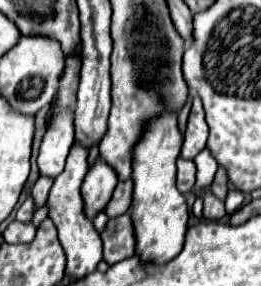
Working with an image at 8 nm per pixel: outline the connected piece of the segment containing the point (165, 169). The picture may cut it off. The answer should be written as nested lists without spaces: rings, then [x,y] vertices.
[[[165,114],[157,122],[149,122],[145,138],[135,146],[133,154],[133,226],[137,236],[137,254],[143,262],[169,262],[175,258],[185,242],[187,232],[187,204],[175,186],[175,162],[183,136],[177,128],[177,114]]]

